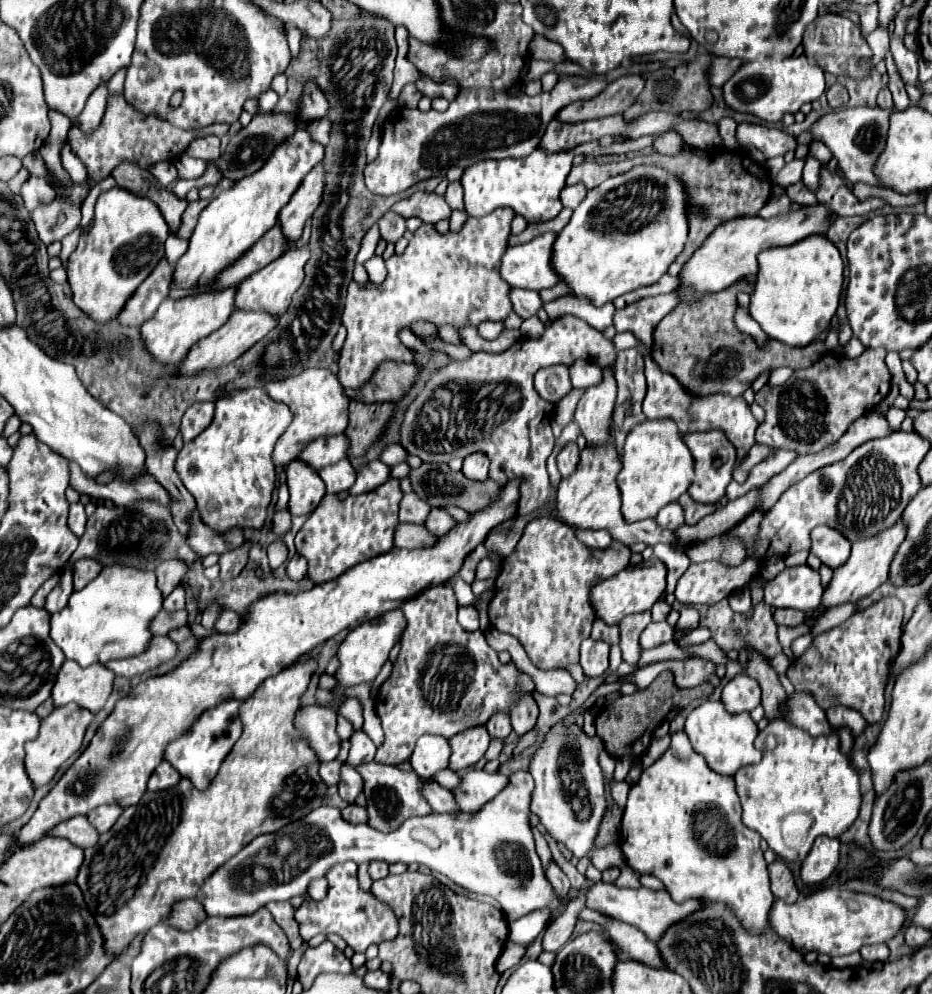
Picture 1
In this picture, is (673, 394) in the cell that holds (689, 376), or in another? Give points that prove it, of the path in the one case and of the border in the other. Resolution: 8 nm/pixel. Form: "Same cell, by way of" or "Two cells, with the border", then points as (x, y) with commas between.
Two cells, with the border (668, 371), (668, 374), (674, 375), (680, 381), (680, 386), (683, 386), (684, 390), (688, 391), (688, 394), (698, 396)

